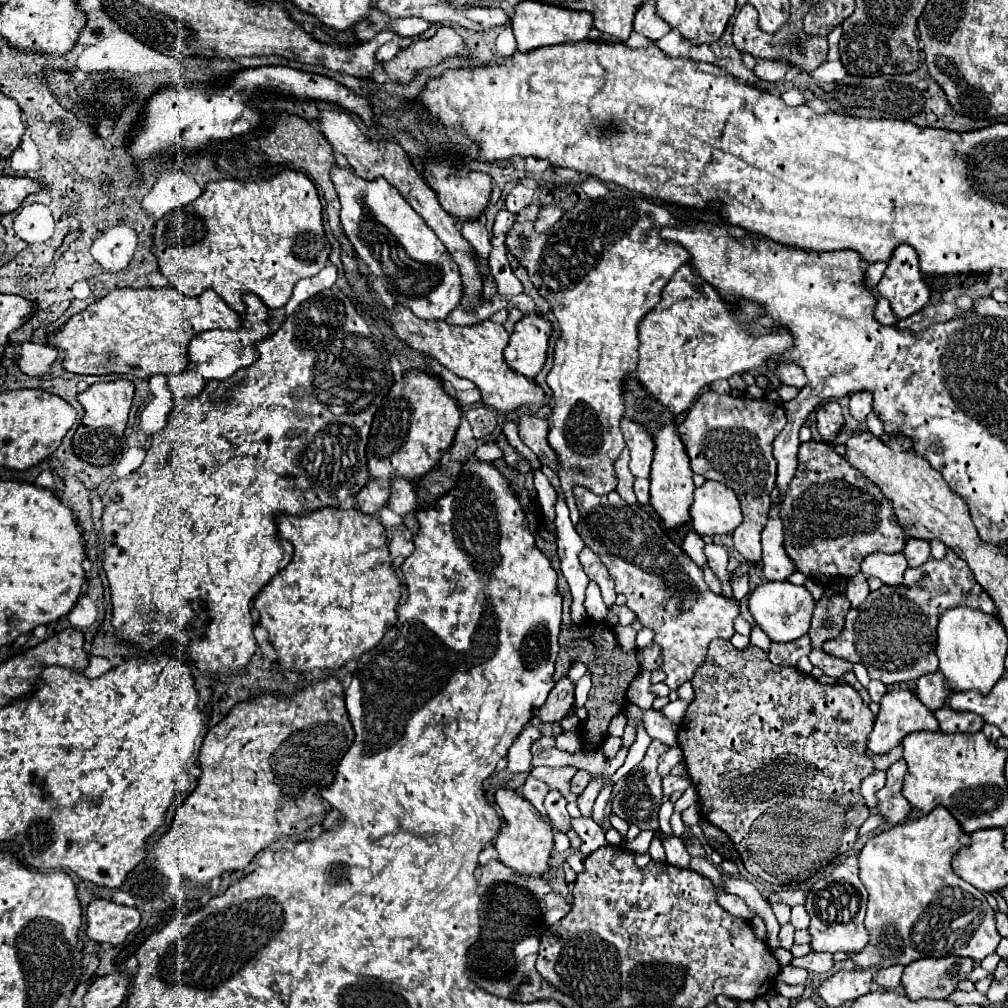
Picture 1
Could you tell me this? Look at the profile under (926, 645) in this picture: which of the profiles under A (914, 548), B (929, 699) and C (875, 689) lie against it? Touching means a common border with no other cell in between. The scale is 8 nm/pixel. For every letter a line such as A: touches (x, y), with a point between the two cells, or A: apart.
A: touches (919, 565)
B: touches (926, 673)
C: touches (880, 681)

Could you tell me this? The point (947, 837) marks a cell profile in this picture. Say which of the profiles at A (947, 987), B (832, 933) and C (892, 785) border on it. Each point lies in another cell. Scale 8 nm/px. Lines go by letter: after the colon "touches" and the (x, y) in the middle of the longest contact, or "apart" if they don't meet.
A: touches (943, 957)
B: touches (865, 908)
C: touches (900, 823)

